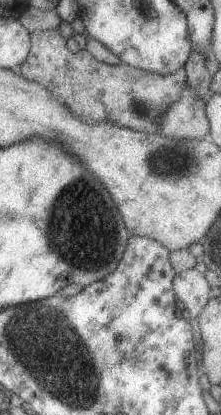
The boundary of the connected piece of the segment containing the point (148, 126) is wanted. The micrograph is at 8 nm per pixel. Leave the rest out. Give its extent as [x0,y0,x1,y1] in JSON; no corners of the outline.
[18,29,188,133]

